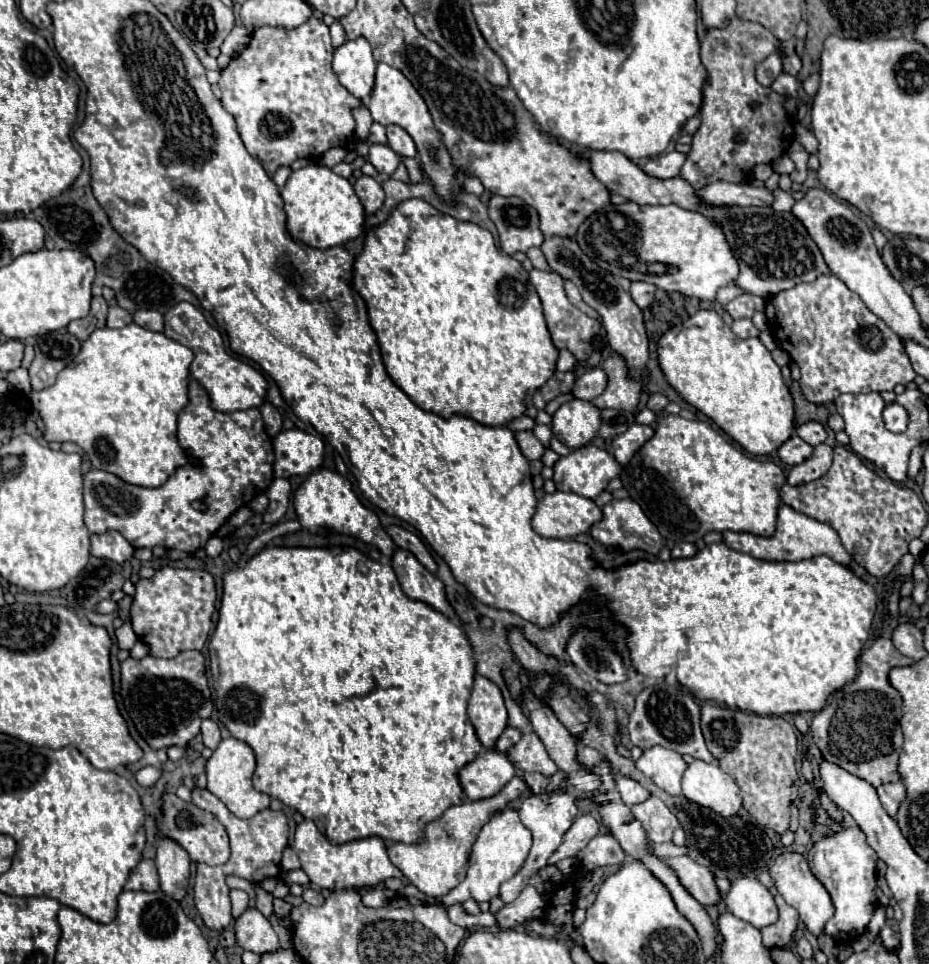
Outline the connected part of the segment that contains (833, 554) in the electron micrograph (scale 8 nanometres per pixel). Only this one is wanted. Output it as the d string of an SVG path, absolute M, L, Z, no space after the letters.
M780 505L778 525L776 525L776 533L772 537L758 537L752 533L734 533L734 531L724 531L722 535L724 535L724 543L728 547L732 547L734 551L740 551L740 553L752 555L756 559L764 559L764 561L802 561L802 559L810 559L816 555L826 555L846 567L852 561L848 551L842 547L838 533L830 525L810 519L810 517L794 511L788 505Z

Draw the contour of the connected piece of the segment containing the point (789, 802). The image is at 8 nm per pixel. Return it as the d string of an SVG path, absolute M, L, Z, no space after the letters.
M702 705L700 713L708 751L714 755L720 769L732 775L738 783L744 807L760 825L782 837L790 829L790 811L798 805L798 737L794 725L782 717L750 715L746 711L718 705Z

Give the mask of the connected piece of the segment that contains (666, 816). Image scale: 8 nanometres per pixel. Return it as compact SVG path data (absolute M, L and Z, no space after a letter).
M650 797L632 807L632 813L642 821L652 843L672 843L672 819L676 815L664 805L662 799Z

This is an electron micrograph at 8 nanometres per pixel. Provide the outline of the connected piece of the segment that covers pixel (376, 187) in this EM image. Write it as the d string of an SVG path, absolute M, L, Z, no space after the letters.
M362 175L356 183L354 183L354 191L356 195L360 197L364 209L368 215L376 213L382 205L384 205L384 191L382 191L382 185L374 179L374 177L368 177L368 175Z

